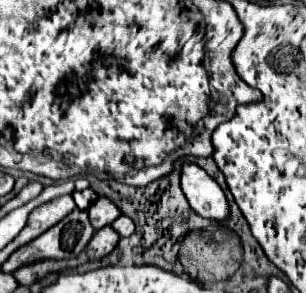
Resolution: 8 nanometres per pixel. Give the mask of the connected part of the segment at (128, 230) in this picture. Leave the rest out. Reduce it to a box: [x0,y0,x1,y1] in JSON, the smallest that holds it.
[111,214,135,236]

